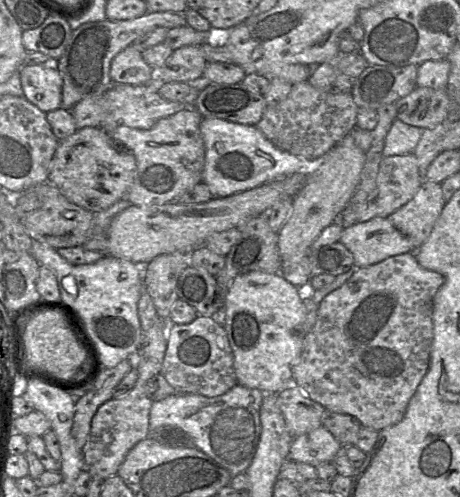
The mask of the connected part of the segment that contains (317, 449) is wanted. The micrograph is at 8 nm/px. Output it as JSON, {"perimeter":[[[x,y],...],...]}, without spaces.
{"perimeter":[[[324,426],[292,439],[289,459],[317,467],[331,462],[343,446]]]}

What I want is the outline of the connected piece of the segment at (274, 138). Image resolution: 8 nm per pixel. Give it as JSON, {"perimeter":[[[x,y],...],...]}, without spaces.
{"perimeter":[[[303,81],[292,85],[285,100],[267,106],[256,127],[277,148],[315,160],[356,128],[357,109],[351,93],[326,92],[313,87],[309,81]]]}

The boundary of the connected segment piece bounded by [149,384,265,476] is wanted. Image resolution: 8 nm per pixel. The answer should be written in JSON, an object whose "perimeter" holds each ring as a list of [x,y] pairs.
{"perimeter":[[[236,384],[222,395],[207,397],[174,393],[153,401],[149,415],[151,433],[163,435],[162,427],[178,427],[191,438],[194,447],[211,457],[232,476],[245,473],[252,463],[261,433],[262,391]]]}

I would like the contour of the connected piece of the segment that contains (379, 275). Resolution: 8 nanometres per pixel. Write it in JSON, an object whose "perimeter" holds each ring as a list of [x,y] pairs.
{"perimeter":[[[415,253],[396,255],[377,264],[357,269],[340,288],[329,293],[320,302],[316,322],[310,332],[304,336],[302,351],[293,365],[292,385],[299,387],[304,394],[321,404],[325,409],[336,413],[349,414],[355,417],[362,426],[372,428],[377,432],[401,421],[410,400],[429,369],[433,341],[435,297],[443,283],[444,277],[441,274],[426,270],[419,265]]]}

